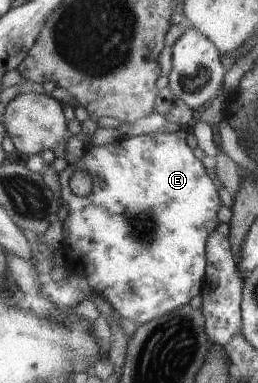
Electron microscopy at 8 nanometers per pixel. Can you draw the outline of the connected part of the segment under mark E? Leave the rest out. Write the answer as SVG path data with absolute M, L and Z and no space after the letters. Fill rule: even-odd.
M177 131L175 133L157 133L157 134L142 134L140 136L131 136L131 137L121 137L117 139L115 142L109 145L103 145L103 146L96 146L94 144L91 144L90 147L86 149L86 153L84 156L74 164L69 164L68 167L60 174L60 181L61 181L61 187L59 189L61 197L63 202L66 202L70 208L70 213L68 214L68 217L63 222L63 233L64 233L64 245L68 245L70 249L73 250L75 255L78 257L79 265L83 265L85 269L79 269L79 271L85 271L87 273L87 279L89 279L89 283L91 283L92 286L94 286L94 291L102 296L106 301L108 301L110 304L112 304L112 307L118 311L122 317L126 317L127 319L131 319L134 322L137 323L137 325L145 325L145 323L149 321L153 321L153 319L157 319L157 317L161 317L163 315L167 315L169 311L175 311L177 307L183 307L184 305L187 305L187 303L191 303L199 293L203 294L203 290L205 289L205 281L208 277L208 267L209 267L209 258L208 258L208 251L209 251L209 238L212 237L213 233L219 229L221 225L221 217L219 217L219 211L223 209L223 199L221 199L221 189L219 189L219 186L217 186L217 183L215 183L215 179L209 175L209 165L205 165L203 163L202 159L199 159L197 155L195 155L195 145L192 136L189 133L186 133L185 131ZM77 171L88 171L89 174L92 176L92 181L94 182L93 190L90 195L87 197L80 197L79 195L75 195L73 193L73 189L71 189L71 177L77 173Z

